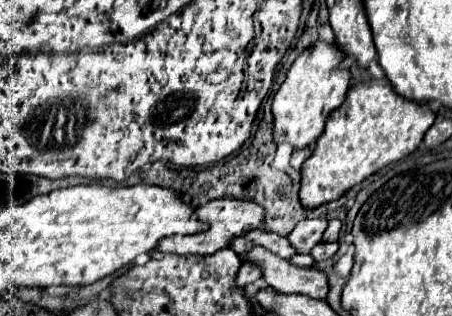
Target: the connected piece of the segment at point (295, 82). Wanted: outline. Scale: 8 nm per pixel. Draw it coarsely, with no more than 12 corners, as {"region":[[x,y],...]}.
{"region":[[319,39],[273,97],[273,139],[315,145],[351,85],[347,55]]}

